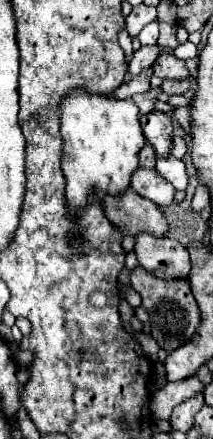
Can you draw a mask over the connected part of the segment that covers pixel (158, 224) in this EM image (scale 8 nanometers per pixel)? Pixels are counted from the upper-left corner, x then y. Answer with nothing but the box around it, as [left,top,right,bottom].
[105,190,167,236]

